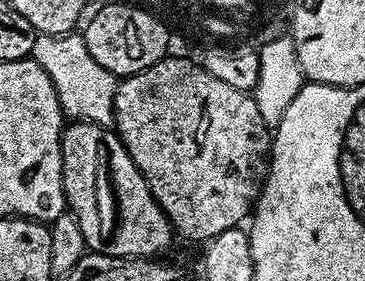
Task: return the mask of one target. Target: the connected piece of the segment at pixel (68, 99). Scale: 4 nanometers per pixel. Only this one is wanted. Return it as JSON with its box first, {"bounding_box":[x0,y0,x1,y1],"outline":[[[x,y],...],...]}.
{"bounding_box":[31,32,117,127],"outline":[[[78,32],[65,33],[62,37],[48,33],[38,34],[31,48],[31,57],[49,75],[57,91],[59,105],[68,118],[91,121],[94,125],[104,127],[112,124],[117,78],[105,71],[105,67],[101,67],[101,63],[97,63],[93,55],[89,55]]]}

